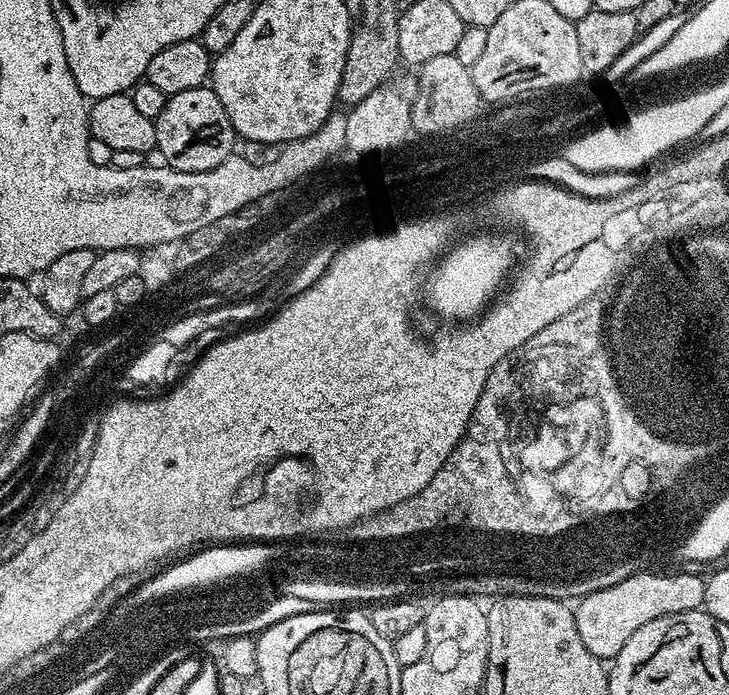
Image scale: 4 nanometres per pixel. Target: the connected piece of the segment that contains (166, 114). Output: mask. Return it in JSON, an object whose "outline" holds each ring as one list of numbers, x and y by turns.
{"outline":[[211,86,181,88,168,96,162,114,155,117,156,148,164,155,163,163,184,172,206,172,217,168,229,156,238,141,236,127,230,122,227,108]]}

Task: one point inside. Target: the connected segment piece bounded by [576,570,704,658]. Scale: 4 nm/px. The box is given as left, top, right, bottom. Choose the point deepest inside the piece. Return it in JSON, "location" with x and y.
{"location":[608,618]}

